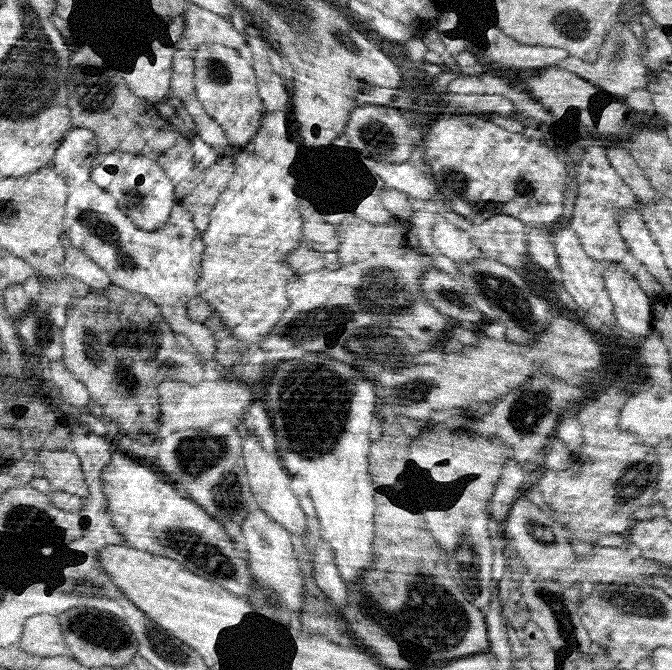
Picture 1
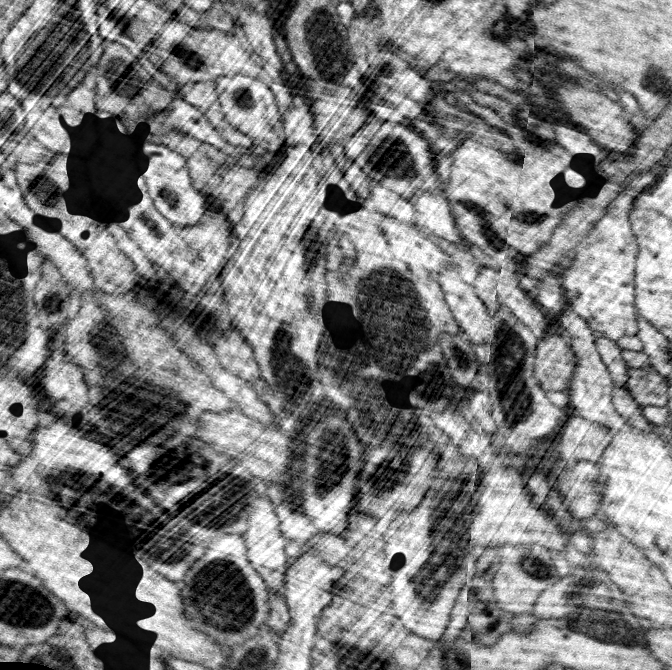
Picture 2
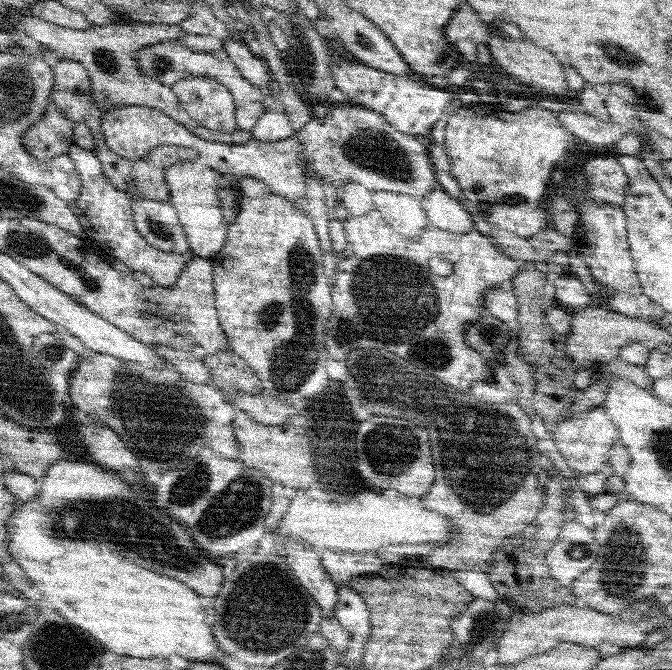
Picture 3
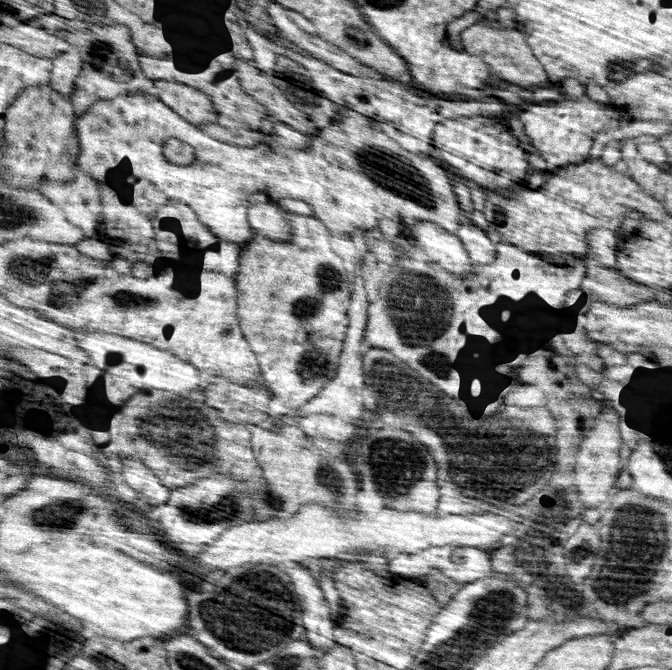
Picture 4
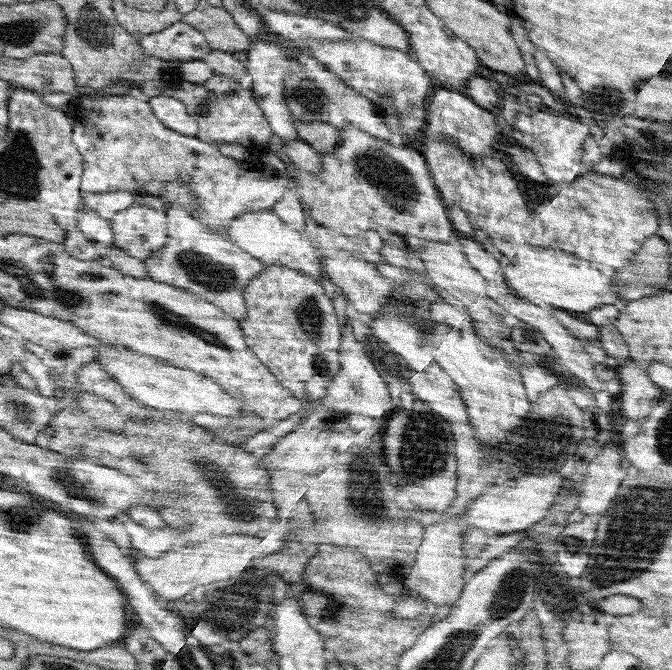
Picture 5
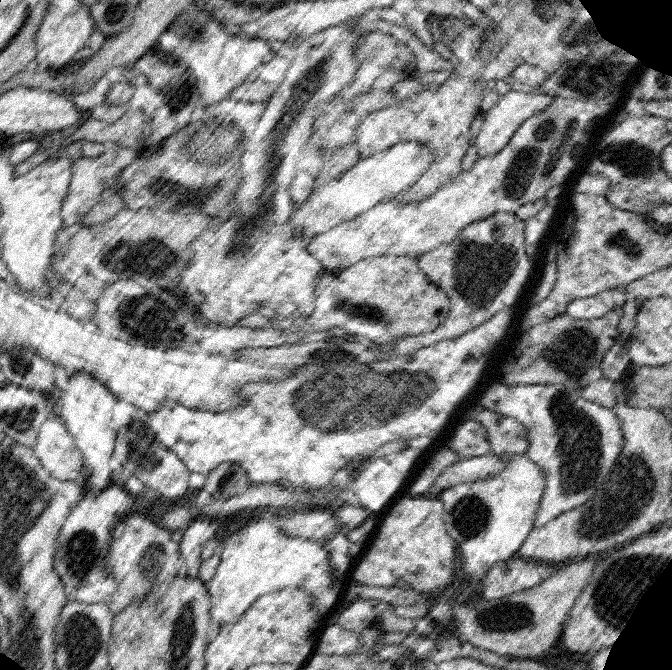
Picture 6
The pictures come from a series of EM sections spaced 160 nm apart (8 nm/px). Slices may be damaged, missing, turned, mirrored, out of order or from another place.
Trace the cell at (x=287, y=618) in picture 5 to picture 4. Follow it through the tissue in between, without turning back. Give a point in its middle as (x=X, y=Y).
(x=316, y=609)

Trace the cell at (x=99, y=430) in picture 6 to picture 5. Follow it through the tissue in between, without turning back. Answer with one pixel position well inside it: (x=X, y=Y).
(x=518, y=506)

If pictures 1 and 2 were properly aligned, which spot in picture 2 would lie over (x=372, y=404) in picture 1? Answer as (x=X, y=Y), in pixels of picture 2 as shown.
(x=375, y=467)

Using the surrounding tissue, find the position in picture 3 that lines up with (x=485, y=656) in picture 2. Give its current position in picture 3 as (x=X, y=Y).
(x=539, y=630)

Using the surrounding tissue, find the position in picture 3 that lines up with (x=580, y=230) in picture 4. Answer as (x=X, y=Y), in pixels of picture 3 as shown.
(x=597, y=230)

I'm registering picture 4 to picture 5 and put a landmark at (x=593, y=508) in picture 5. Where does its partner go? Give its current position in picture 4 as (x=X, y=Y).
(x=594, y=518)

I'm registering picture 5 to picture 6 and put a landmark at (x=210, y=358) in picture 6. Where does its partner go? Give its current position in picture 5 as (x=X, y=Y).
(x=445, y=400)

